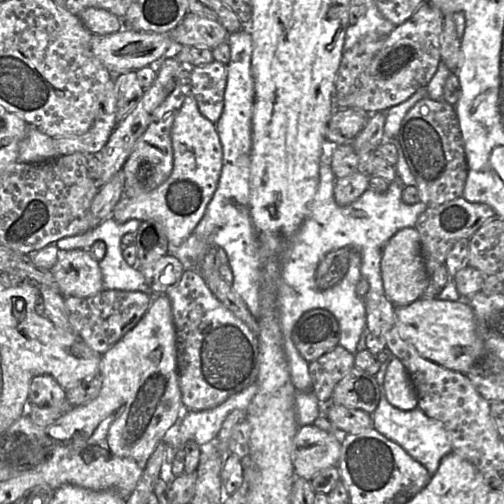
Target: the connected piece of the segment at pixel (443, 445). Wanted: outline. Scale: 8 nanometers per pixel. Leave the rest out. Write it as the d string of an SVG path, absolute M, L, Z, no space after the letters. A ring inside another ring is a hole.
M384 382L380 383L380 399L372 416L372 427L386 438L400 445L412 458L421 463L432 476L437 471L441 459L449 454L451 443L441 422L429 418L418 407L403 411L392 406L385 395Z

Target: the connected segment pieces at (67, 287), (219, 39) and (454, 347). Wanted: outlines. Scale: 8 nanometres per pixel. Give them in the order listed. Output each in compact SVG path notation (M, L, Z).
M58 250L57 261L50 272L58 285L59 292L64 297L85 298L103 291L99 262L91 256L89 250Z
M187 13L171 32L174 47L196 46L213 50L227 42L229 33L219 23L193 13Z
M419 298L406 306L396 306L395 315L401 336L418 353L452 371L466 374L482 356L483 342L477 334L474 312L465 299L443 301Z

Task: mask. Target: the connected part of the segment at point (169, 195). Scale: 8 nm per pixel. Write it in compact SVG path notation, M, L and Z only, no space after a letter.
M189 95L172 125L171 142L173 168L170 176L154 190L135 198L121 198L111 217L118 223L131 219L154 220L163 228L170 247L178 247L193 232L202 219L217 188L222 169L222 146L215 124L199 111L197 102Z

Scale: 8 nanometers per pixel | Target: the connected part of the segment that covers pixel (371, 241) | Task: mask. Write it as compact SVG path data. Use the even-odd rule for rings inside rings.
M327 149L320 163L319 184L309 214L299 229L285 242L285 250L282 253L282 269L277 290L277 306L280 326L284 337L284 350L288 361L291 380L296 391L312 391L312 380L308 371L309 362L300 355L292 341L292 330L296 322L303 313L308 310L316 308L328 310L334 315L339 325L339 345L352 354L356 354L357 343L362 333L367 329L364 299L357 295L356 286L361 278L365 278L369 284L368 292L381 295L385 294L381 275L383 248L388 240L399 230L406 227L414 227L419 215L427 209L427 206L422 201L412 205L403 202L402 191L404 185L399 178L389 183L384 193L378 193L372 189L367 189L357 200L343 207L337 205L335 201L335 183L336 177L330 165L329 150ZM345 247L349 247L350 250L349 267L346 275L340 282L328 289L318 288L315 282L315 272L320 260L327 253Z

